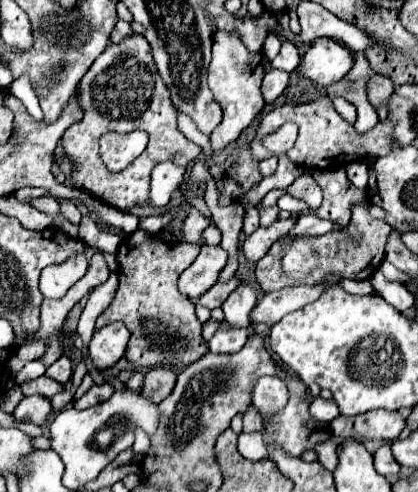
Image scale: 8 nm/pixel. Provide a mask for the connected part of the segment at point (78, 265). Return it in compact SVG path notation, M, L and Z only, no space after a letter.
M83 253L71 257L61 265L47 267L41 273L41 293L47 299L61 299L67 293L67 289L85 275L85 271L87 271L87 259Z

